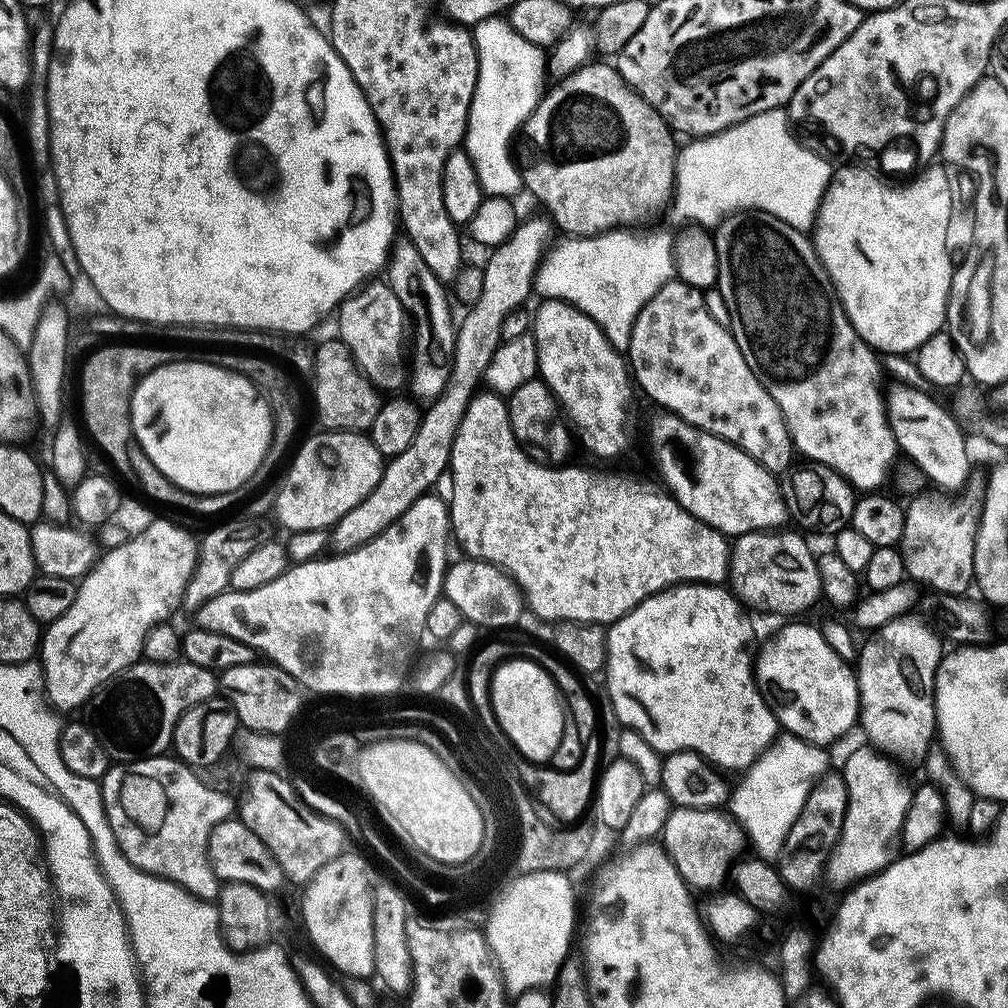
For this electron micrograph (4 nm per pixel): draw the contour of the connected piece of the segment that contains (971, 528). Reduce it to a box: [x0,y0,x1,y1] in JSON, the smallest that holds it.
[899,487,985,598]

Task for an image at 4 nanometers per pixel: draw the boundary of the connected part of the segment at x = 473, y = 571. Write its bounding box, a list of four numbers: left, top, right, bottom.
[443,558,526,630]

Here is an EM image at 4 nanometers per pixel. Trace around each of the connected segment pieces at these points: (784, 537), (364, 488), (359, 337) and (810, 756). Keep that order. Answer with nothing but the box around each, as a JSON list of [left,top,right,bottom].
[[727,531,821,618],[276,430,385,533],[335,278,406,389],[730,734,829,861]]

